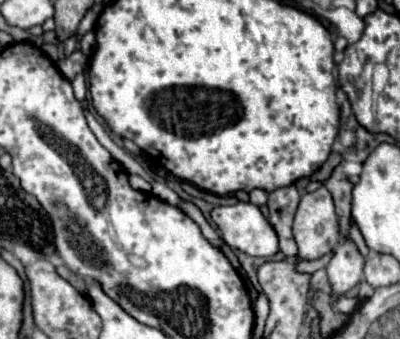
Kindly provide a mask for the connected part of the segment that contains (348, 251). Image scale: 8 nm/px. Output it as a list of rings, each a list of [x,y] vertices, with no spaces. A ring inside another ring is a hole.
[[[346,238],[336,250],[332,260],[326,266],[328,272],[328,280],[332,286],[332,302],[336,302],[340,296],[344,296],[348,290],[352,290],[362,276],[362,268],[364,268],[364,258],[358,252],[356,244]]]

